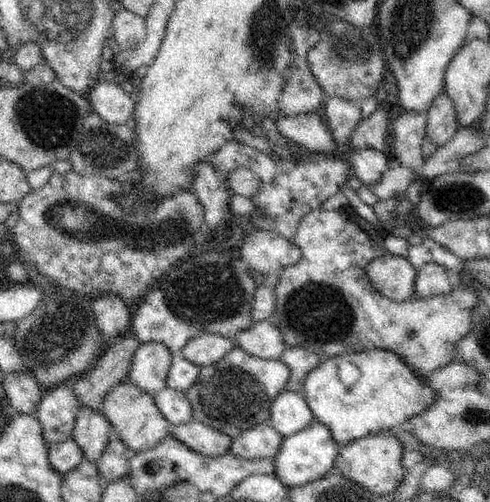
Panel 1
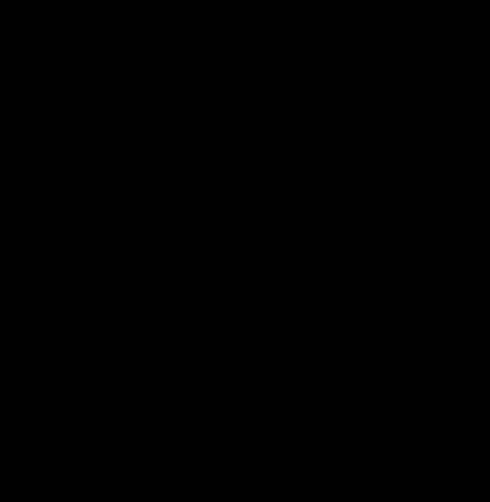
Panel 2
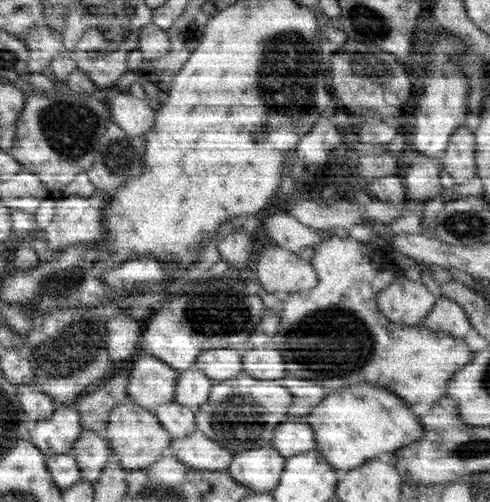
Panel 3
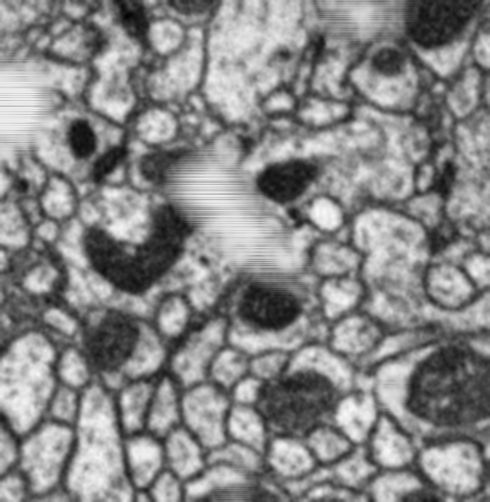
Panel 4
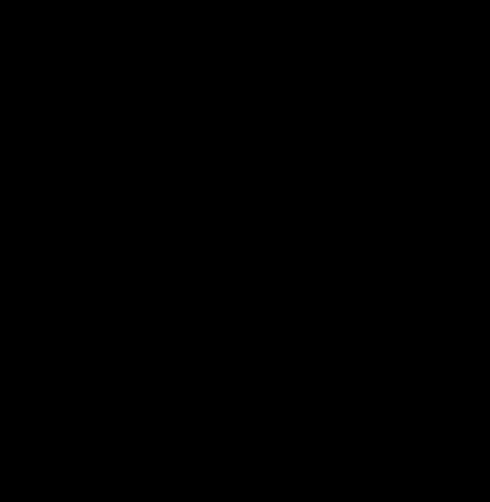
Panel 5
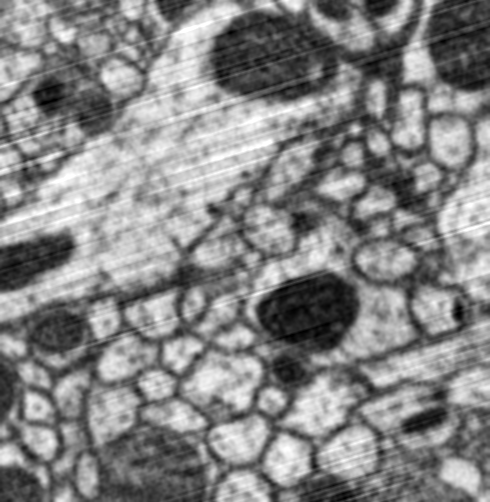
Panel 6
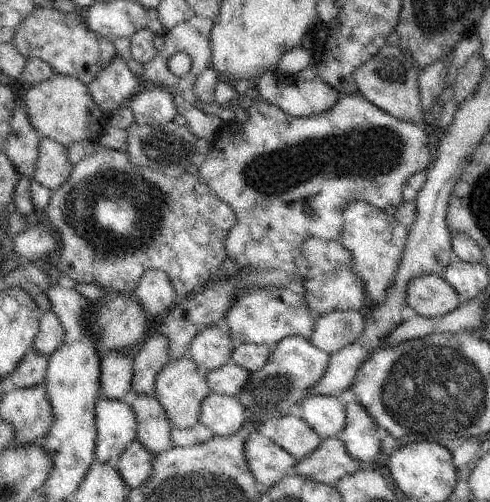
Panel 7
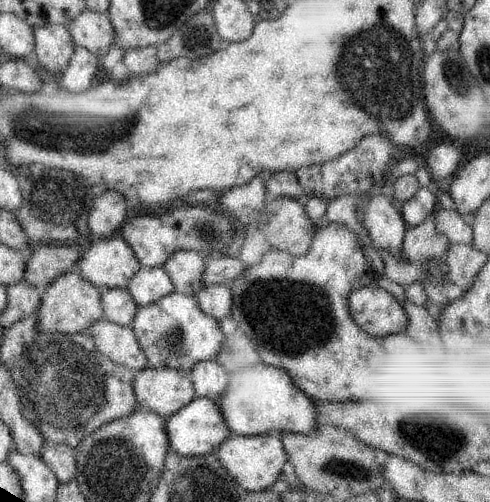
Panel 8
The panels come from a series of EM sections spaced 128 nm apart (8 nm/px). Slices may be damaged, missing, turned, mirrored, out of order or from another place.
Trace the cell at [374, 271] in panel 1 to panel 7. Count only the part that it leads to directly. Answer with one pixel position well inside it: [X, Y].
[431, 295]

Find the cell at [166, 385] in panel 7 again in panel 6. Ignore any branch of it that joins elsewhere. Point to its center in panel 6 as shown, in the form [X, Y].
[111, 412]

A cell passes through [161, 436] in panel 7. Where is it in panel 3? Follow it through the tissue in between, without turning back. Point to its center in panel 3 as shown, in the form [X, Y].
[110, 491]

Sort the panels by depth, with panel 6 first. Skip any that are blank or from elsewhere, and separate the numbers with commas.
6, 8, 3, 1, 4, 7

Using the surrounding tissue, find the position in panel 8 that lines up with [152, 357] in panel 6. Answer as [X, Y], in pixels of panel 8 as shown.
[117, 276]

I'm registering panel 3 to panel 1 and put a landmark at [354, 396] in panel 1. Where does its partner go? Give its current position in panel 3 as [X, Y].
[365, 421]

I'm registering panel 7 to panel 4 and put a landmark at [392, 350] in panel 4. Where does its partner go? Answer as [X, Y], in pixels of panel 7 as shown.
[363, 351]

